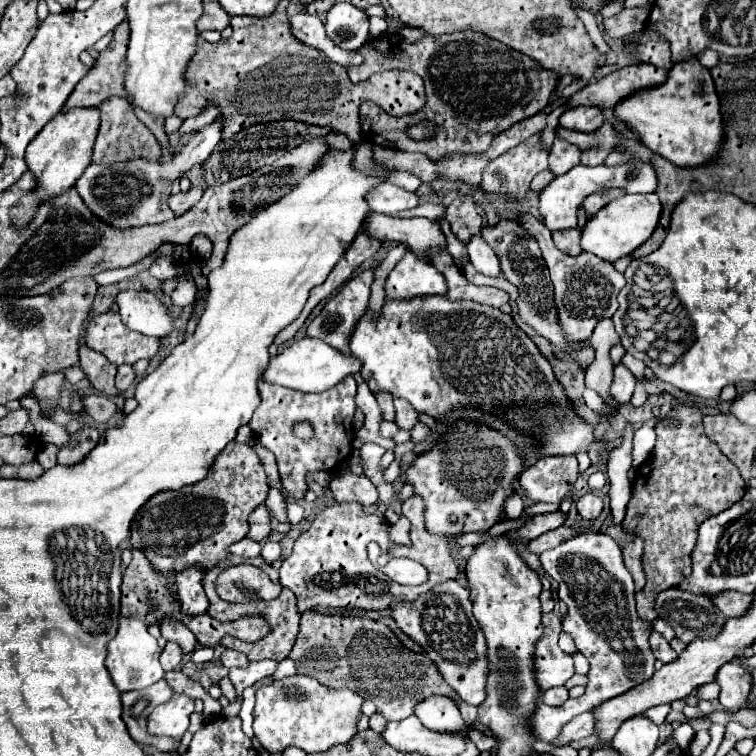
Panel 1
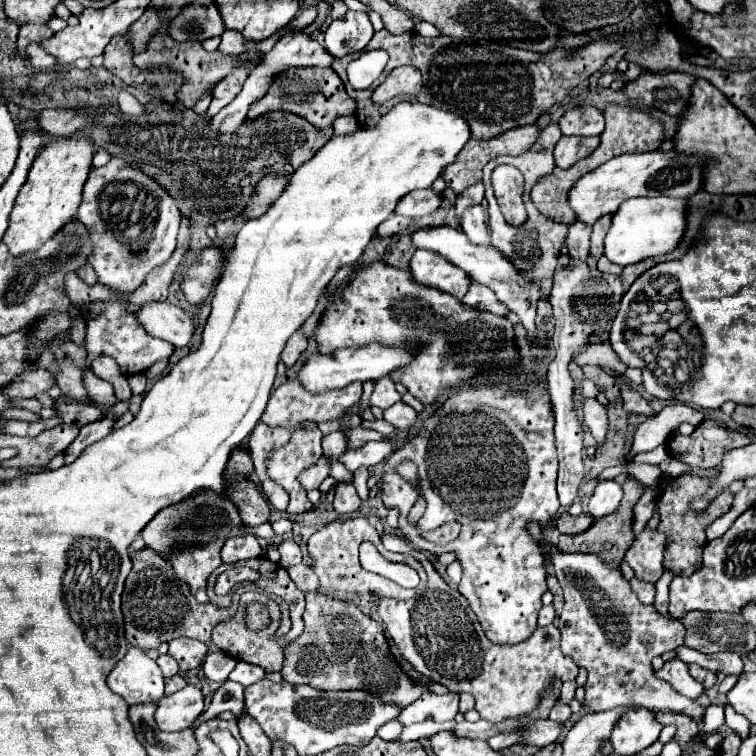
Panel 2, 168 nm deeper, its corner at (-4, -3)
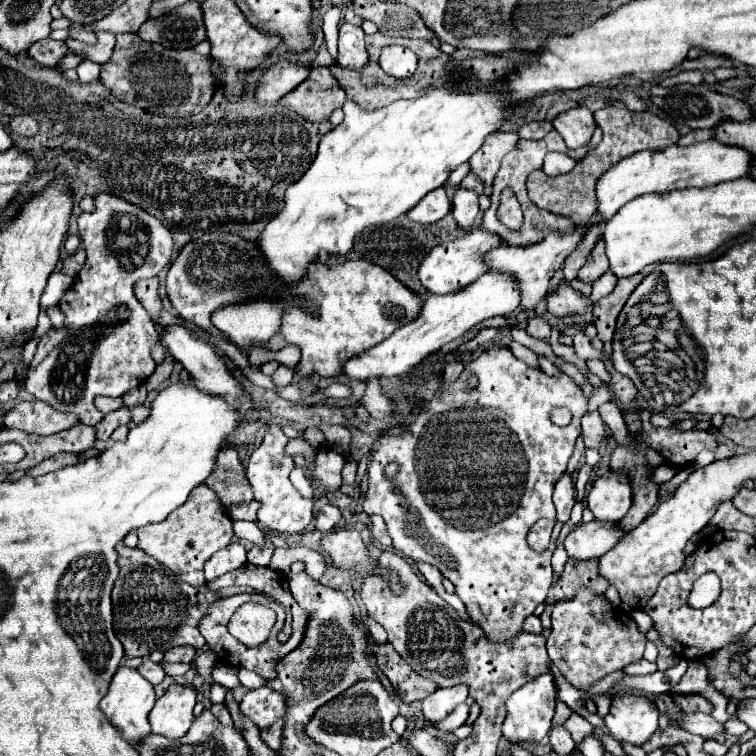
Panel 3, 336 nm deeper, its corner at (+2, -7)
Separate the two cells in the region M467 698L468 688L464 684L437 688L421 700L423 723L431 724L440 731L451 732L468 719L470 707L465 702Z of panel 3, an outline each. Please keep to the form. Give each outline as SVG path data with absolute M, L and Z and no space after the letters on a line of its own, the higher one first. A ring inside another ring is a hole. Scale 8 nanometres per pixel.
M464 684L448 688L437 688L425 699L421 700L423 704L423 723L431 725L440 723L449 713L454 711L457 705L465 702L467 698L468 688Z
M463 702L457 705L454 711L449 713L443 721L440 721L440 723L435 723L433 726L436 729L440 729L440 731L451 732L451 730L465 724L465 720L468 719L467 717L470 713L469 708L469 705L467 705L466 702Z

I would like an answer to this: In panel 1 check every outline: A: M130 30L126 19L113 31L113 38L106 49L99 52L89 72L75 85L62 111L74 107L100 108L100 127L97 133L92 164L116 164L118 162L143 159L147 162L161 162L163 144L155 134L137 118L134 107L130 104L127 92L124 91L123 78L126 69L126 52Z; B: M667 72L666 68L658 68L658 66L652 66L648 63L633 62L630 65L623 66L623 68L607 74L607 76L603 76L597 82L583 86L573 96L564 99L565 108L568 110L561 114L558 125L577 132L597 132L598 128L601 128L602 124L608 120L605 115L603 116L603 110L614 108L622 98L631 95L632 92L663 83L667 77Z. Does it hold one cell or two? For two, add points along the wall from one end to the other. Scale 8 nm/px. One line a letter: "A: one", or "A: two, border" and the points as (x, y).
A: two, border (128, 99), (121, 96), (111, 96), (98, 107)
B: two, border (568, 108), (575, 105), (595, 105), (602, 110)

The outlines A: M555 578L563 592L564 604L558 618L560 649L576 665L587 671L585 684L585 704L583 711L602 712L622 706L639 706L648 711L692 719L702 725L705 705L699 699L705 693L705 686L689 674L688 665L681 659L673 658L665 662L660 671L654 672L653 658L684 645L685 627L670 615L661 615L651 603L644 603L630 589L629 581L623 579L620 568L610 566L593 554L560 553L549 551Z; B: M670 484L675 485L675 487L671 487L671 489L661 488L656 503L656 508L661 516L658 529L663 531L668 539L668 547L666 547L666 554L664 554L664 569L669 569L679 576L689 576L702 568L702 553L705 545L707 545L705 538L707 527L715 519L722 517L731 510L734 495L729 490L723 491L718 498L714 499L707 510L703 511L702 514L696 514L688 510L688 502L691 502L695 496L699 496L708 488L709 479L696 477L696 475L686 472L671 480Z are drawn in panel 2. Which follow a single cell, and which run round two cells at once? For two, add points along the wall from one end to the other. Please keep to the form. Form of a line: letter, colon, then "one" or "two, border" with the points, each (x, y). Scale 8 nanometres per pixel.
A: two, border (654, 672), (656, 678), (666, 680), (679, 693), (695, 700)
B: one

